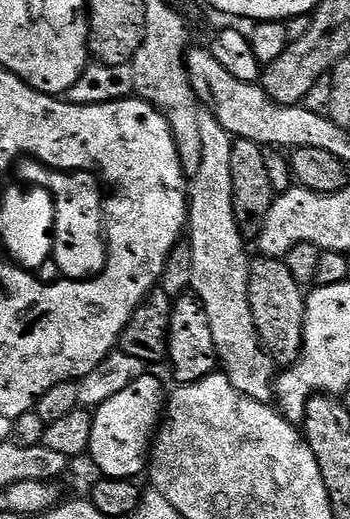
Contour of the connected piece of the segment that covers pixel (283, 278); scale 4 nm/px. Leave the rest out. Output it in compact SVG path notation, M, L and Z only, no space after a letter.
M258 256L249 267L249 298L261 344L273 359L274 366L288 367L301 357L305 345L305 298L295 275L276 257Z

